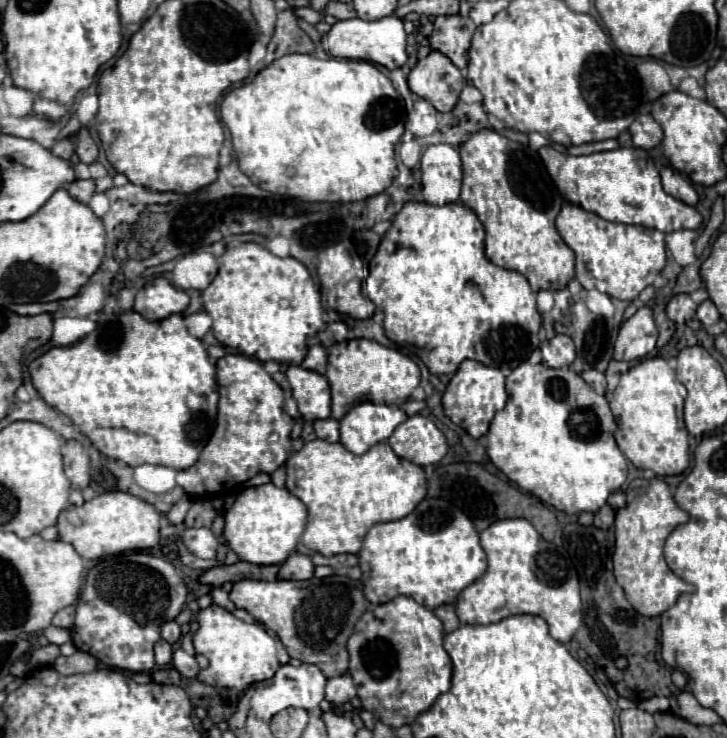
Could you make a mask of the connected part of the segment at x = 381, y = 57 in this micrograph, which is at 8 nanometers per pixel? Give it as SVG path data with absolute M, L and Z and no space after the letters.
M396 16L382 18L378 22L366 22L360 18L338 20L330 32L322 34L322 48L334 58L350 58L350 60L368 60L390 70L402 66L408 60L406 54L406 32L402 20Z

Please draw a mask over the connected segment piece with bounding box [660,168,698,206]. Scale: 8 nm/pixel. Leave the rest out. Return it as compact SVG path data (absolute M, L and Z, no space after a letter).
M662 168L662 170L660 170L660 176L662 176L664 190L666 190L670 196L682 200L682 202L688 204L688 206L696 206L696 204L698 204L698 194L696 194L694 186L692 186L690 180L684 178L678 170L674 170L674 168Z

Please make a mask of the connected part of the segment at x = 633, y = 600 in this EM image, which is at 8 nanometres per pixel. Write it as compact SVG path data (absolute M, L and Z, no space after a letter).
M663 478L632 480L626 490L626 508L616 512L616 550L614 550L614 576L622 586L628 602L642 616L660 616L674 606L682 594L690 592L690 586L682 582L664 560L664 542L670 532L684 524L690 516L674 502L671 490Z

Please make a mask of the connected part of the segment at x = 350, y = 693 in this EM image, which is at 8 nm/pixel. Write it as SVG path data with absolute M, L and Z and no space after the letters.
M348 672L328 680L326 700L334 702L334 704L344 704L344 702L350 702L354 696L356 696L356 690L354 690L354 682L352 682Z

